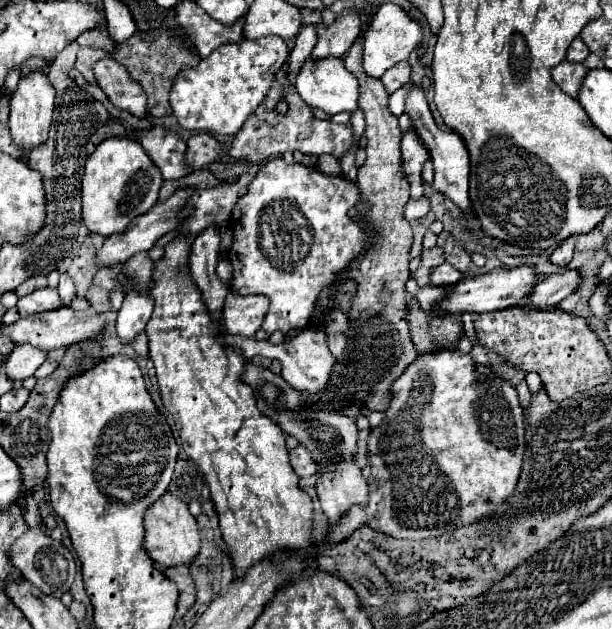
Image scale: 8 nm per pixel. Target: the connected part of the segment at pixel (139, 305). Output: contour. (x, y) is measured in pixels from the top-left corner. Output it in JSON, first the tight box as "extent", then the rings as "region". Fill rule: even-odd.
{"extent":[116,291,152,343],"region":[[[128,291],[122,303],[122,309],[118,311],[116,319],[116,333],[122,343],[132,343],[138,333],[144,331],[150,315],[152,315],[152,299],[144,293]]]}

